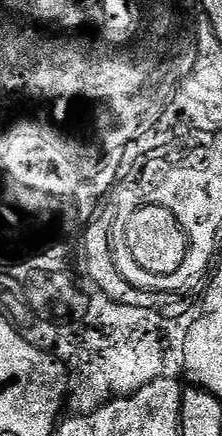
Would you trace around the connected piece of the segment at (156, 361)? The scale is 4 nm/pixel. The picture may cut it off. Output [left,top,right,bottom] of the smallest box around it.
[22,306,181,415]

